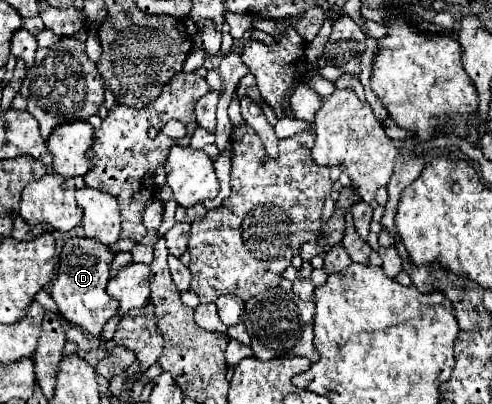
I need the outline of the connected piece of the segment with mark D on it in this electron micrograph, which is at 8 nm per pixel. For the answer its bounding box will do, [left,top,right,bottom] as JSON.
[51,238,119,338]

